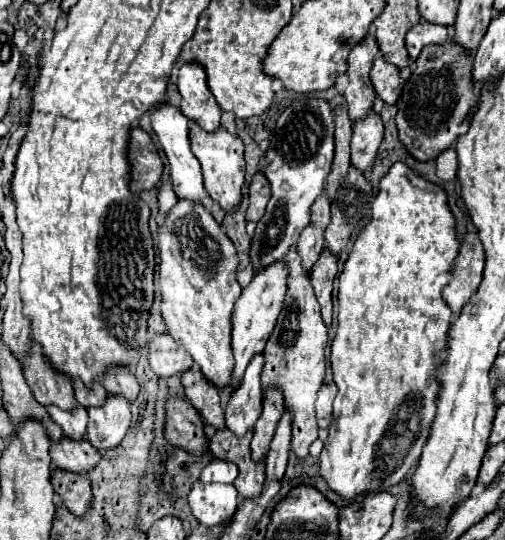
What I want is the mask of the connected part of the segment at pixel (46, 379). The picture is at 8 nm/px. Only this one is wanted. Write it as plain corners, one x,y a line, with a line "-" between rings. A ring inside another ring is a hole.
32,340
30,350
20,356
18,362
30,390
34,392
36,402
40,402
42,406
54,404
62,410
72,410
76,406
74,388
68,374
60,374
58,370
52,370
52,366
48,366
48,360
44,358
38,342

